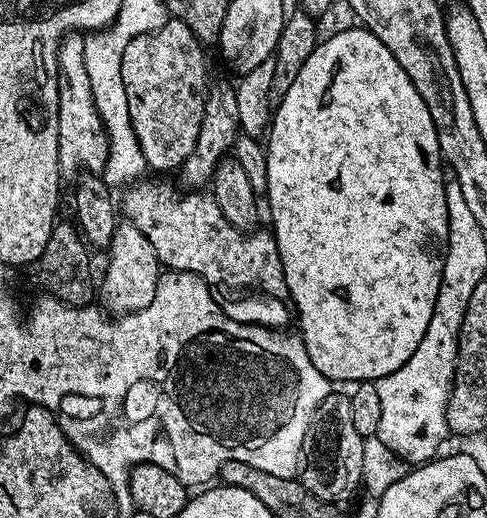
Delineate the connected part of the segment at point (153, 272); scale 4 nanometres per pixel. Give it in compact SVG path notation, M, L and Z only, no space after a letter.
M120 222L113 233L109 254L111 256L107 259L107 272L104 273L103 279L101 275L102 310L118 317L145 309L145 305L149 305L149 301L153 301L157 293L161 274L161 264L153 245L149 245L149 237L145 237L145 233L137 229L137 225Z

